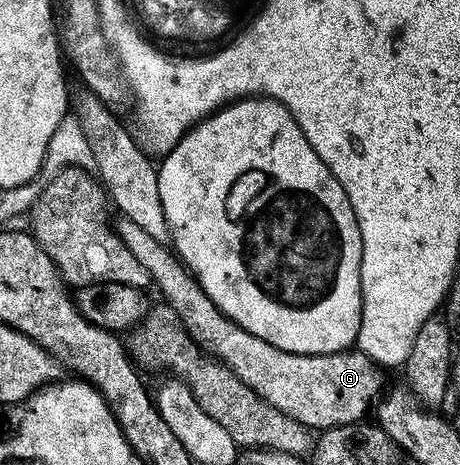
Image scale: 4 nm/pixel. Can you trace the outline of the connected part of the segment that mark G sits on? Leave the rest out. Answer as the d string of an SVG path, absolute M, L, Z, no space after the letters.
M119 218L116 224L116 232L134 259L142 265L149 280L154 281L161 295L163 302L174 309L176 316L182 321L183 327L190 333L191 339L205 352L215 356L221 363L224 363L262 401L272 403L278 413L286 413L294 421L298 421L309 429L323 429L325 427L337 427L347 423L358 423L365 418L364 415L373 410L378 396L381 394L380 387L381 368L373 362L368 355L363 355L359 349L347 351L336 351L332 355L299 355L278 349L270 345L270 341L262 341L262 337L254 337L254 333L248 333L232 319L226 318L216 305L210 301L208 295L200 287L200 283L193 278L192 274L180 262L179 256L165 243L155 241L150 233L144 232L138 225L126 218Z

